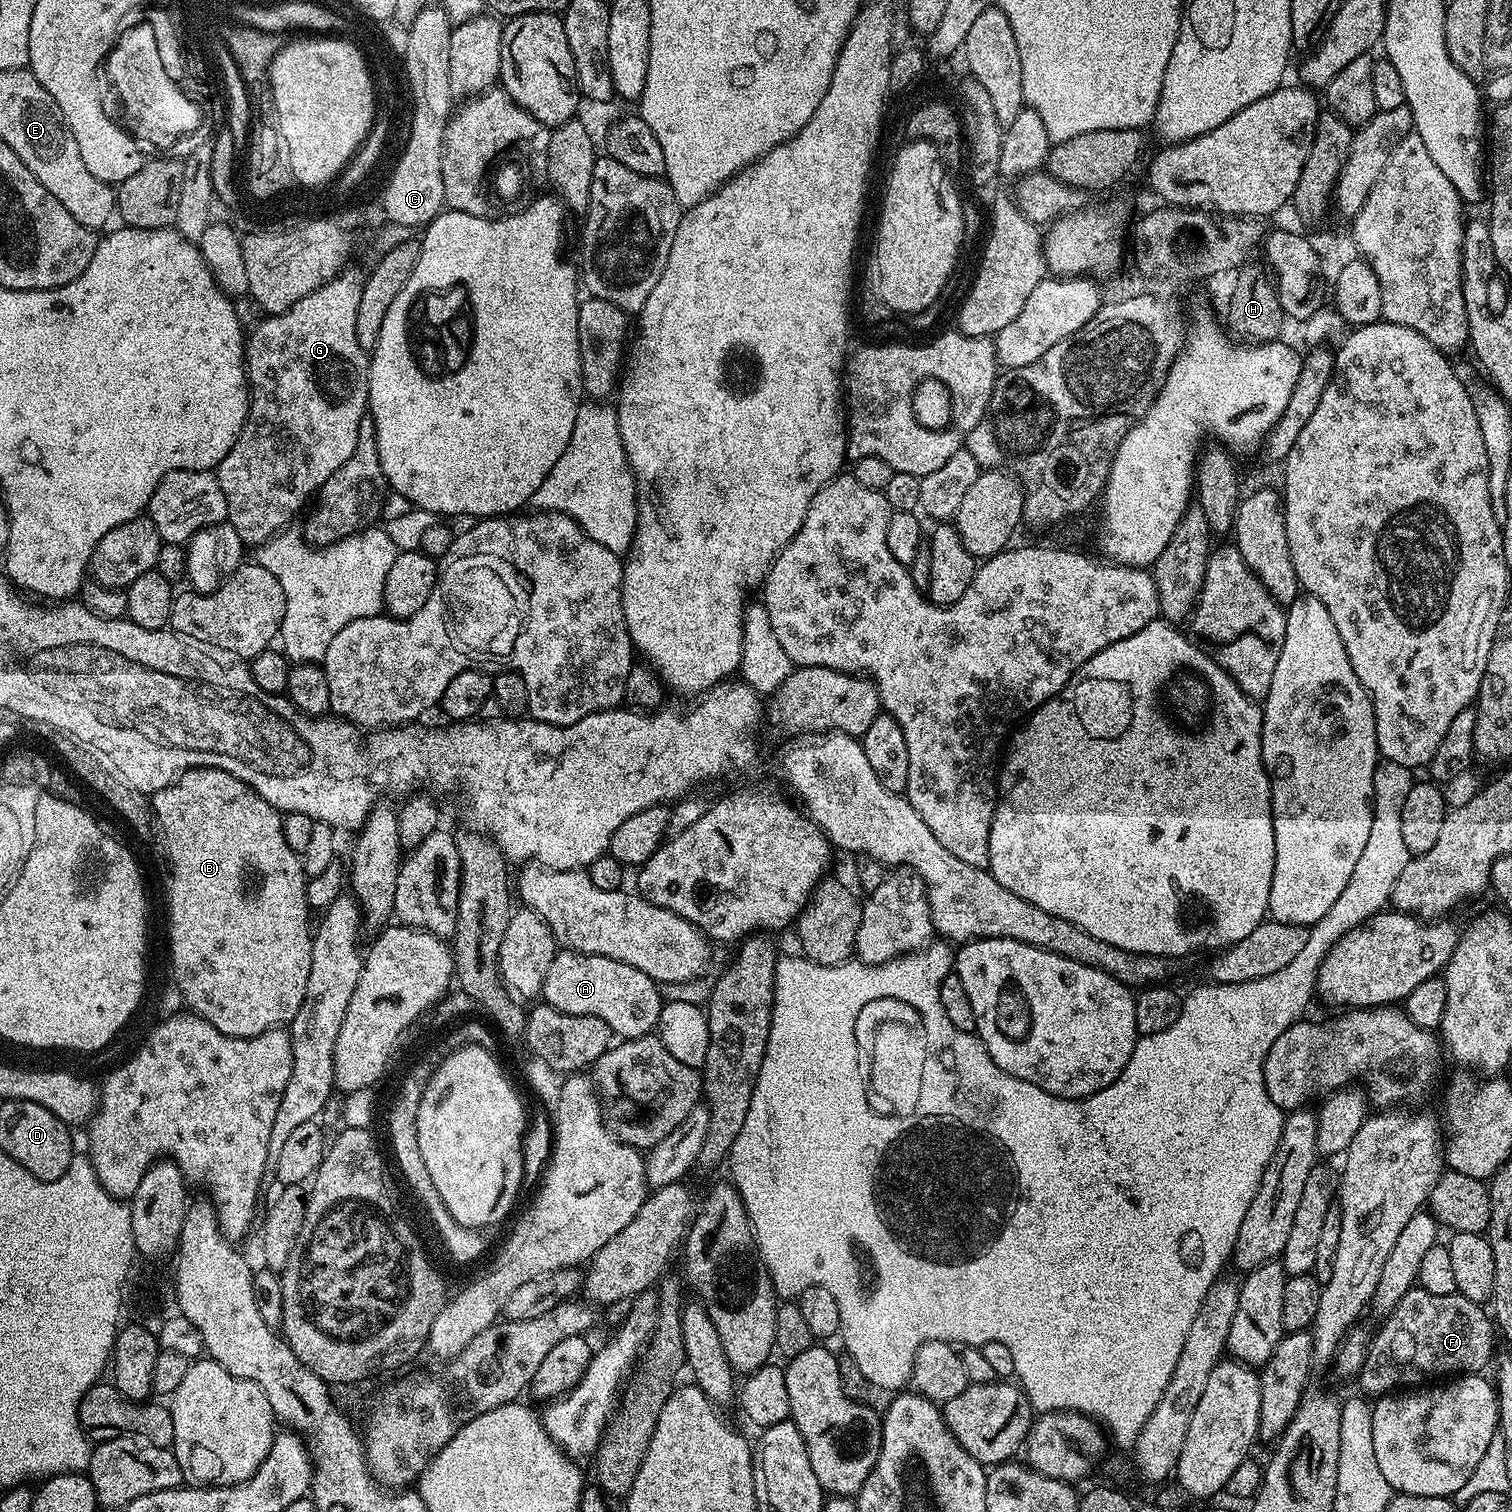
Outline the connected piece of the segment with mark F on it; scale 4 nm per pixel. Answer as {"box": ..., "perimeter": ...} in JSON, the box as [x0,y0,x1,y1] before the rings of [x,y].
{"box":[1358,1287,1493,1398],"perimeter":[[[1414,1287],[1381,1324],[1384,1325],[1381,1326],[1380,1333],[1371,1337],[1366,1362],[1358,1377],[1361,1388],[1359,1391],[1368,1398],[1379,1398],[1395,1393],[1405,1386],[1420,1386],[1453,1374],[1480,1374],[1492,1360],[1493,1317],[1481,1305],[1470,1302],[1470,1298],[1460,1295],[1459,1292],[1439,1296],[1430,1294],[1430,1290]]]}

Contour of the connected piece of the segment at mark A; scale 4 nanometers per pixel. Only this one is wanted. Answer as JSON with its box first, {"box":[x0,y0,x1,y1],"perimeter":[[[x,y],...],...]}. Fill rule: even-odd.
{"box":[542,950,662,1040],"perimeter":[[[560,950],[557,951],[554,962],[550,962],[550,970],[546,970],[542,1000],[566,1014],[590,1014],[594,1018],[602,1018],[602,1022],[606,1022],[606,1026],[610,1026],[612,1033],[620,1040],[637,1040],[640,1036],[649,1035],[659,1025],[662,992],[655,980],[651,980],[634,966],[626,966],[626,962],[618,962],[605,956]]]}

